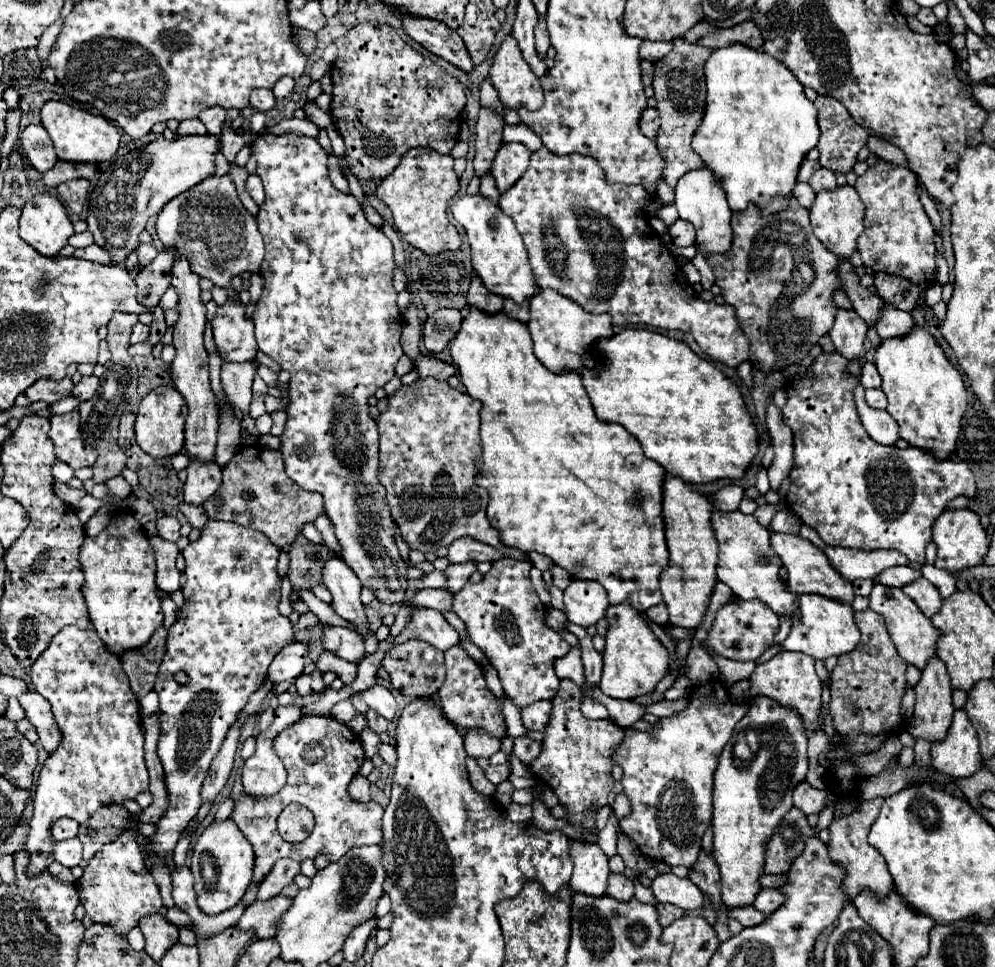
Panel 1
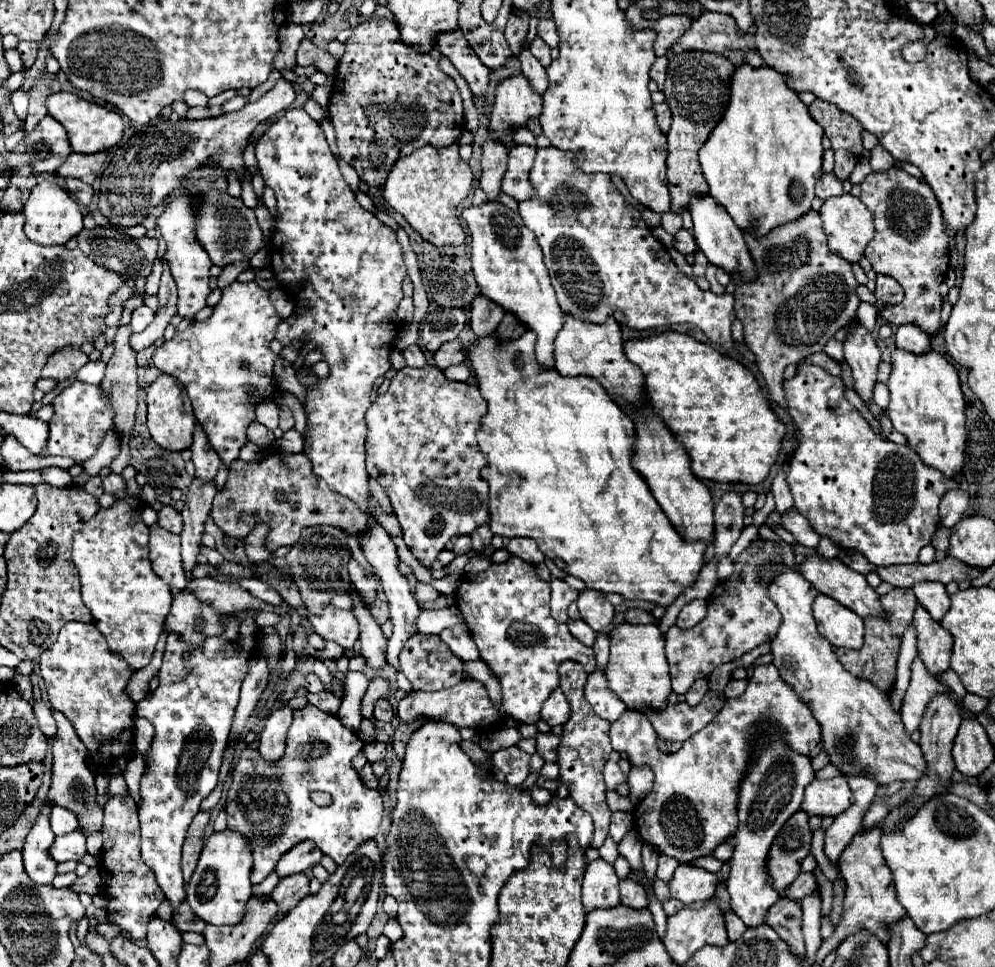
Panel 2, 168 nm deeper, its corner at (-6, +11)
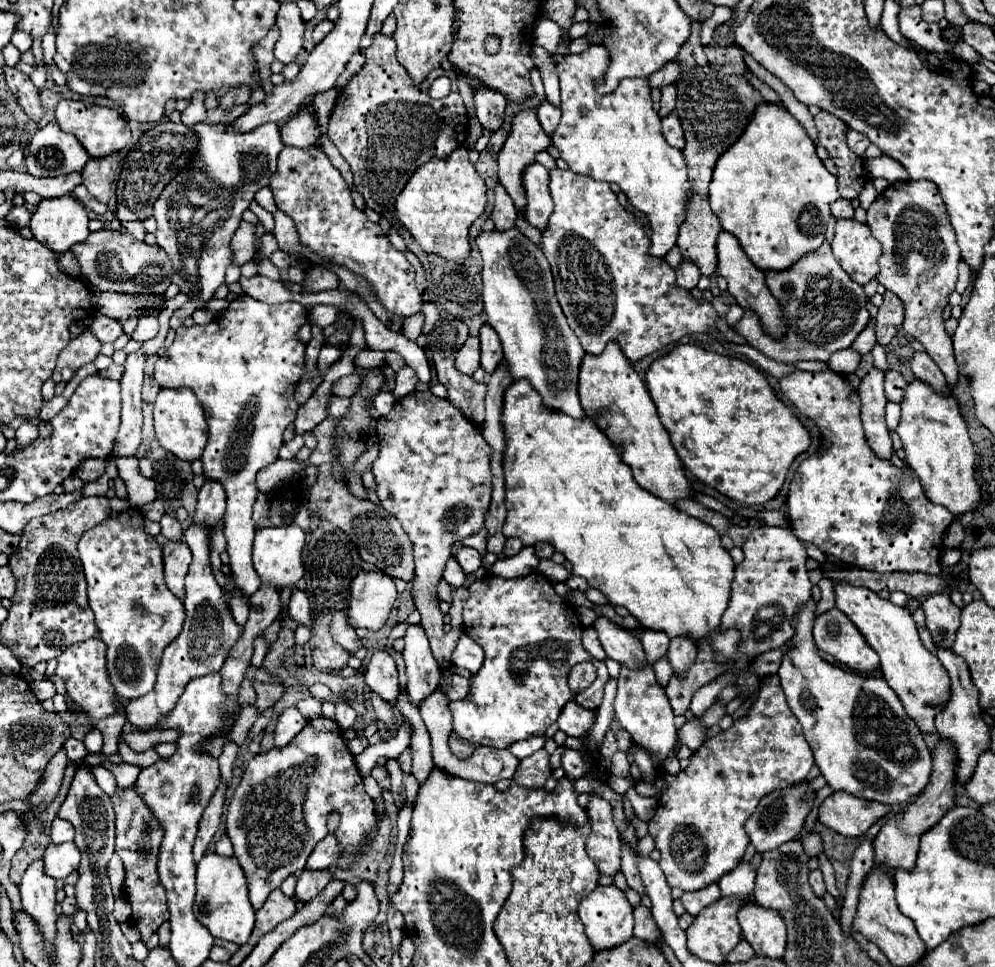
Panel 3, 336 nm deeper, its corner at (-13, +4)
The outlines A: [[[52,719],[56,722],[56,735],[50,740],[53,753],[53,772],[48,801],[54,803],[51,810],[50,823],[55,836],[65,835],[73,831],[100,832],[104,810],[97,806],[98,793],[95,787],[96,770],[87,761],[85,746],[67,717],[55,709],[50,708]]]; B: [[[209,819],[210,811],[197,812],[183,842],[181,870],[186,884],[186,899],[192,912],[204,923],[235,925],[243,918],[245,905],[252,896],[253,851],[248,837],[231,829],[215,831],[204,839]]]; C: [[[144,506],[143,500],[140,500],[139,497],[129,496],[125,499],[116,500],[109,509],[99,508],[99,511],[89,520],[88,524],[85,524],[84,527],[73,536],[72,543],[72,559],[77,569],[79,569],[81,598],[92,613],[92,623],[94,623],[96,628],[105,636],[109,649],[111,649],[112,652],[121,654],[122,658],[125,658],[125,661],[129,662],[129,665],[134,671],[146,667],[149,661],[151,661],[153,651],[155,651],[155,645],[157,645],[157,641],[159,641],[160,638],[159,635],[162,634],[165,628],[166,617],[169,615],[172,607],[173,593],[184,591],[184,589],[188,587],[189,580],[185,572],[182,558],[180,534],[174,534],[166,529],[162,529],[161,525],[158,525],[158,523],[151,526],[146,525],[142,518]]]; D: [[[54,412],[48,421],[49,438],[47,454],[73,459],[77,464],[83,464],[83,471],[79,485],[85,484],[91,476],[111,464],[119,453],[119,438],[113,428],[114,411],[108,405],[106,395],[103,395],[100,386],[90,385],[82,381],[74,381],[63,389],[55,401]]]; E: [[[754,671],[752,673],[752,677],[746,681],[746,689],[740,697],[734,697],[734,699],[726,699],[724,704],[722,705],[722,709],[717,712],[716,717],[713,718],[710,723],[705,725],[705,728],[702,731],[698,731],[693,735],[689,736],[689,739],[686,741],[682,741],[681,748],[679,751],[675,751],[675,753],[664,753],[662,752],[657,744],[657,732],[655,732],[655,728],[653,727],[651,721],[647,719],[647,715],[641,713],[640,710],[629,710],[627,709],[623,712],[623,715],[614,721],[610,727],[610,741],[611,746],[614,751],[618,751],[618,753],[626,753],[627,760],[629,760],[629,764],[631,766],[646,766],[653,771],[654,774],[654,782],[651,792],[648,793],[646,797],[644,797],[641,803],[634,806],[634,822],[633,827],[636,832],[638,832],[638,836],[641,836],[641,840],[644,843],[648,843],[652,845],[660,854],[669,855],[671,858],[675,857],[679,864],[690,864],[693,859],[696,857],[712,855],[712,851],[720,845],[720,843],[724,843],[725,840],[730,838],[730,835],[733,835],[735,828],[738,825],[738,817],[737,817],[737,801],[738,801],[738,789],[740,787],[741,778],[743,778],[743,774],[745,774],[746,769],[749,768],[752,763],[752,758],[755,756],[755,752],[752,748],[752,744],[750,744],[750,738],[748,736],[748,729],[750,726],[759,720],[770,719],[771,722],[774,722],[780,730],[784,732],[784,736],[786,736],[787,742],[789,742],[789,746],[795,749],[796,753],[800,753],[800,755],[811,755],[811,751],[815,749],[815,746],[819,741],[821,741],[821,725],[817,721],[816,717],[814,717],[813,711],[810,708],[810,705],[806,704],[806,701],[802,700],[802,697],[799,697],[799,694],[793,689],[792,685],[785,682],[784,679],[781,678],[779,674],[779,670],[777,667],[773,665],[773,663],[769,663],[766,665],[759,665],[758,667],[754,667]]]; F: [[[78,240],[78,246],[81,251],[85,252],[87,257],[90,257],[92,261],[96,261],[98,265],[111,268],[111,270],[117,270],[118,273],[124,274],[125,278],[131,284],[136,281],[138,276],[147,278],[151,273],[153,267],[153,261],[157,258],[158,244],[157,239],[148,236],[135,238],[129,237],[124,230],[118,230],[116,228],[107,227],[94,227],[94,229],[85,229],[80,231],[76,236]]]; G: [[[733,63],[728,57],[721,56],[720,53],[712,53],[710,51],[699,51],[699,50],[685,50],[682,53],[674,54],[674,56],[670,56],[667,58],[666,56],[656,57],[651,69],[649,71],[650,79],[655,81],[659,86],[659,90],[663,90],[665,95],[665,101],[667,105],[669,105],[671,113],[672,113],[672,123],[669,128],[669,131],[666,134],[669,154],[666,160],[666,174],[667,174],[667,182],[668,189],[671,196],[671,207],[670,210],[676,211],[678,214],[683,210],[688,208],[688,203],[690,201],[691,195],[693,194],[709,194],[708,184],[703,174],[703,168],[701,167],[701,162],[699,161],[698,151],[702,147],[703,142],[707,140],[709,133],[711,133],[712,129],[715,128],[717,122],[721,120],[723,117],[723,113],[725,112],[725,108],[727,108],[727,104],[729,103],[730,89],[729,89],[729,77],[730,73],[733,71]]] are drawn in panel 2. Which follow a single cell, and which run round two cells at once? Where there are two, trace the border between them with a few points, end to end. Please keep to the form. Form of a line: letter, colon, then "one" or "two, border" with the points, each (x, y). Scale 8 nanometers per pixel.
A: two, border (54, 806), (60, 805), (70, 808), (78, 818), (80, 829)
B: two, border (205, 839), (195, 868), (185, 883)
C: two, border (150, 526), (147, 543), (150, 565), (173, 592)
D: two, border (112, 428), (104, 435), (94, 453), (82, 463)
E: one
F: one
G: two, border (670, 58), (665, 69), (662, 89)

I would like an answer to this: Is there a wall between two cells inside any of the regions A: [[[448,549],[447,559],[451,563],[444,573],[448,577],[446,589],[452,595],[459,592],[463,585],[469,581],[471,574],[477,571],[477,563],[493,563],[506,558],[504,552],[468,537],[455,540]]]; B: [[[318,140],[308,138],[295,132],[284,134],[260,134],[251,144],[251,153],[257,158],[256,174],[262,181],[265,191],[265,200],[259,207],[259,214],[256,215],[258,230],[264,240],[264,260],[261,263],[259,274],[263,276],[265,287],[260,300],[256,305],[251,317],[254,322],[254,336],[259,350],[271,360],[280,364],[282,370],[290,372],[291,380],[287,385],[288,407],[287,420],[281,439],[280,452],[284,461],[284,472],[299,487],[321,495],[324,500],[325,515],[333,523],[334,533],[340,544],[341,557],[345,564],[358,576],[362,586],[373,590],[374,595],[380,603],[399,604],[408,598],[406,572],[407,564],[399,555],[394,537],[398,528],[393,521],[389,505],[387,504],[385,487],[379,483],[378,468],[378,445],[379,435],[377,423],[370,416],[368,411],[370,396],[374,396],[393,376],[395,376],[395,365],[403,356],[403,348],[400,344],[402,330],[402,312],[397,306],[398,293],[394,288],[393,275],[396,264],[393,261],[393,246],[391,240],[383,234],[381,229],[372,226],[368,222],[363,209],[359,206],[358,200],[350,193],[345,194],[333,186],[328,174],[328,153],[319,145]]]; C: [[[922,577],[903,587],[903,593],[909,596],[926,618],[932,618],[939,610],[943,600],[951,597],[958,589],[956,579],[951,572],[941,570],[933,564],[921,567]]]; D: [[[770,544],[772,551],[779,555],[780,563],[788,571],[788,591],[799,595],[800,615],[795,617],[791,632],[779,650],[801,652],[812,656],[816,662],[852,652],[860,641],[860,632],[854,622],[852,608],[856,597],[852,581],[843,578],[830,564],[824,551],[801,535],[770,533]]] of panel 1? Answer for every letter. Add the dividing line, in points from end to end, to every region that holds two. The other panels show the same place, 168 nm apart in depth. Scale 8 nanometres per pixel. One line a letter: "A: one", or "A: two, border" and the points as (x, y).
A: two, border (477, 562), (469, 560), (450, 564)
B: one
C: two, border (922, 577), (937, 590), (943, 599)
D: two, border (799, 595), (815, 593), (851, 605)

